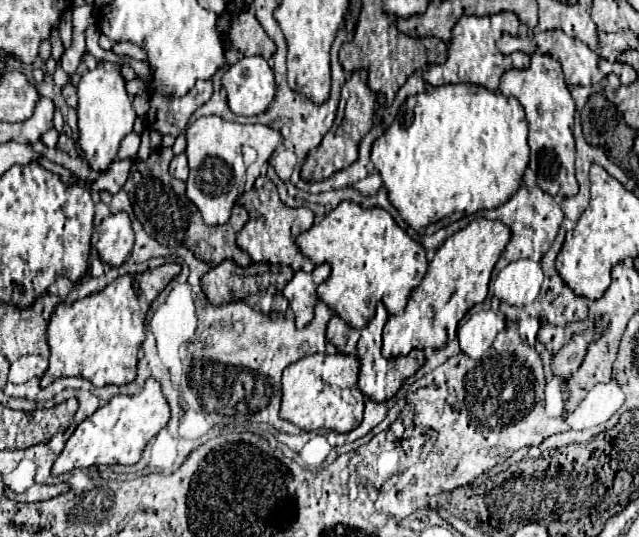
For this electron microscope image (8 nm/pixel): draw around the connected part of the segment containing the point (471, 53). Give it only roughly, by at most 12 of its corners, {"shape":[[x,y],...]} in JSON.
{"shape":[[462,16],[442,64],[444,84],[498,90],[530,56],[496,48],[492,18]]}

